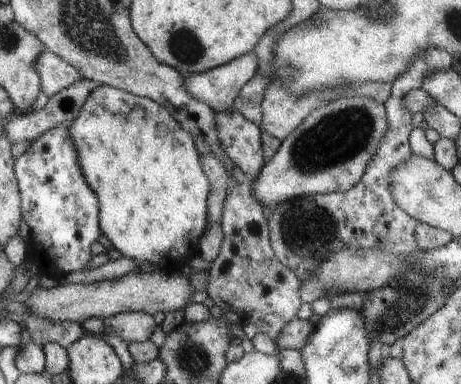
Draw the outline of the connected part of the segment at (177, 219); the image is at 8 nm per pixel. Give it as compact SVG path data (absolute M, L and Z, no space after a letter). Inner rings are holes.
M98 84L70 123L69 134L79 154L83 178L99 199L101 232L111 241L112 248L139 264L149 262L160 270L179 269L193 256L200 256L199 239L209 225L209 179L201 168L193 136L181 128L163 105L116 86Z

